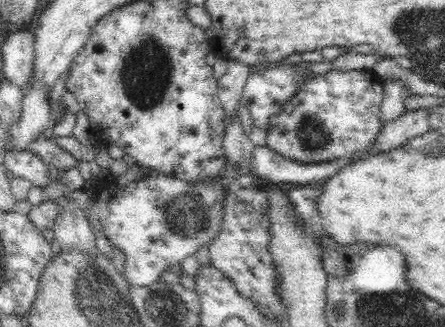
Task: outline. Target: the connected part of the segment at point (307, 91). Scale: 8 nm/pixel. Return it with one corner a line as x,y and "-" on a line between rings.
339,71
314,75
286,100
269,121
266,144
287,160
299,163
330,162
369,152
385,121
381,120
384,99
382,79
373,71

